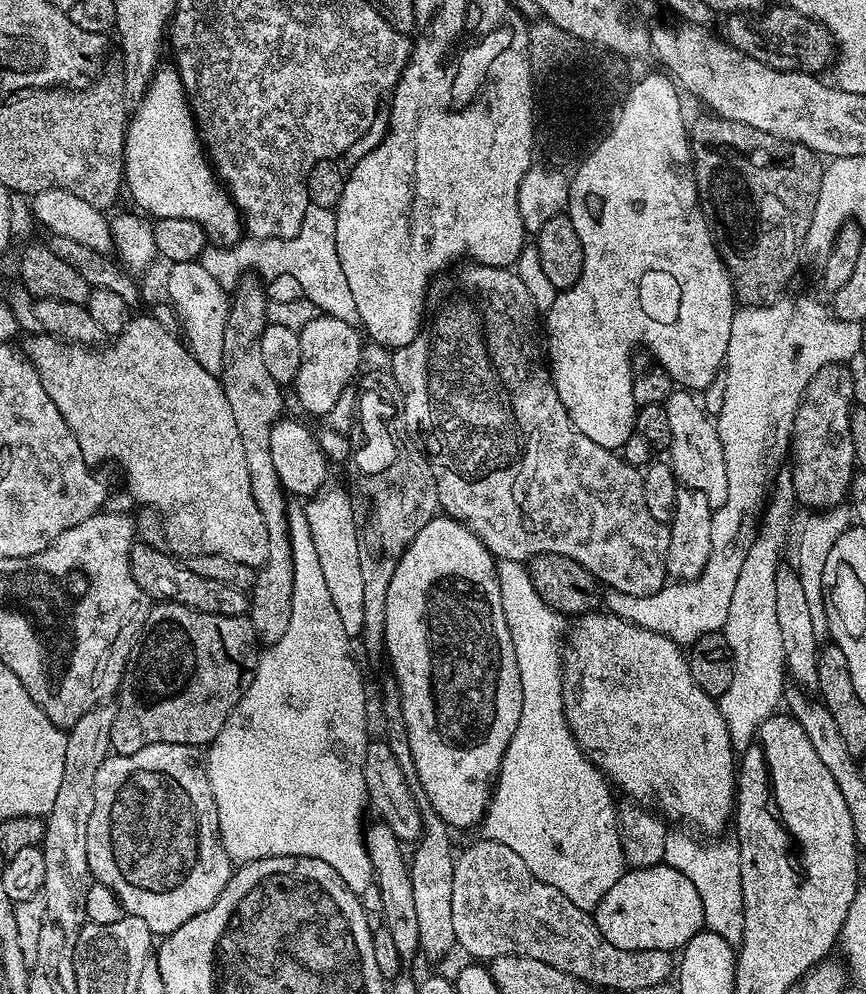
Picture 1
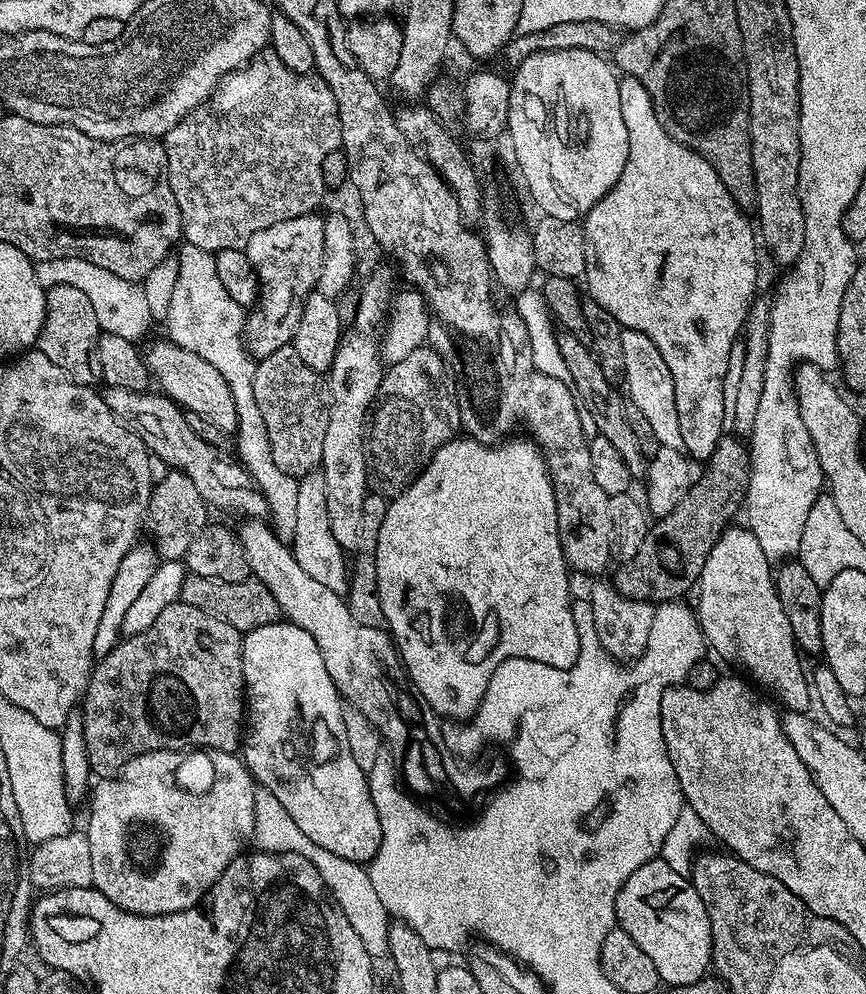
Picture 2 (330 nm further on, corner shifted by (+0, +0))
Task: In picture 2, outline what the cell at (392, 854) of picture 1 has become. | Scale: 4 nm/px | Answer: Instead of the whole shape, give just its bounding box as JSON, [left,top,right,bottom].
[242,622,382,865]

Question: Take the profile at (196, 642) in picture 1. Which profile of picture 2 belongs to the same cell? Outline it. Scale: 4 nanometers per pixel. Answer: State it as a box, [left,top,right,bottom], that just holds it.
[82,603,246,780]

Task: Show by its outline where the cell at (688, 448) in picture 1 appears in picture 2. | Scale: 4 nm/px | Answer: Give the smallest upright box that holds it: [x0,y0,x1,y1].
[620,328,684,452]

